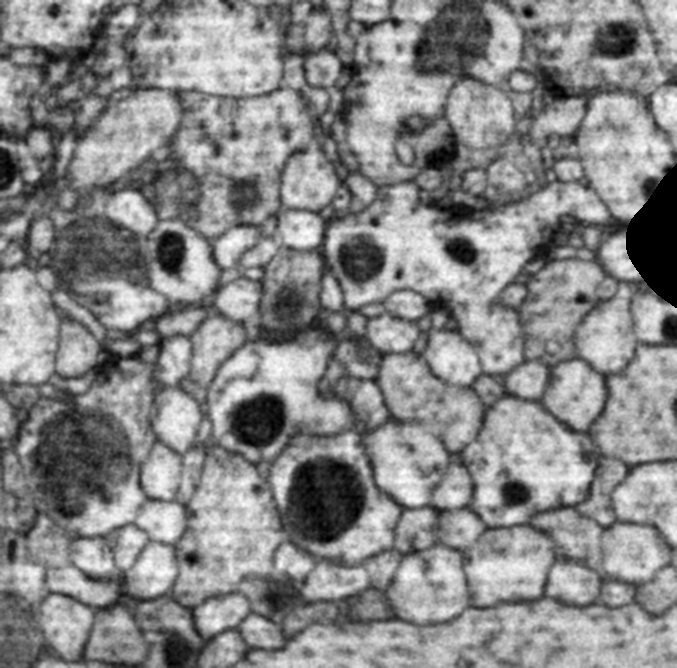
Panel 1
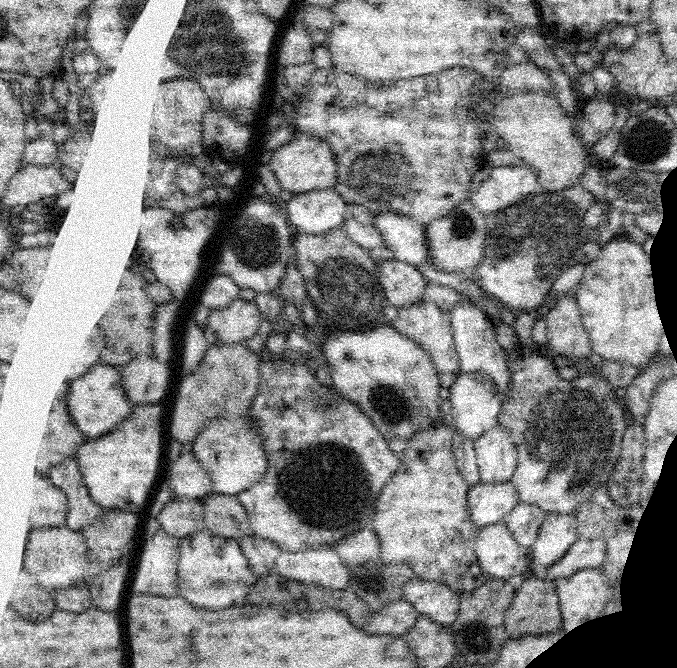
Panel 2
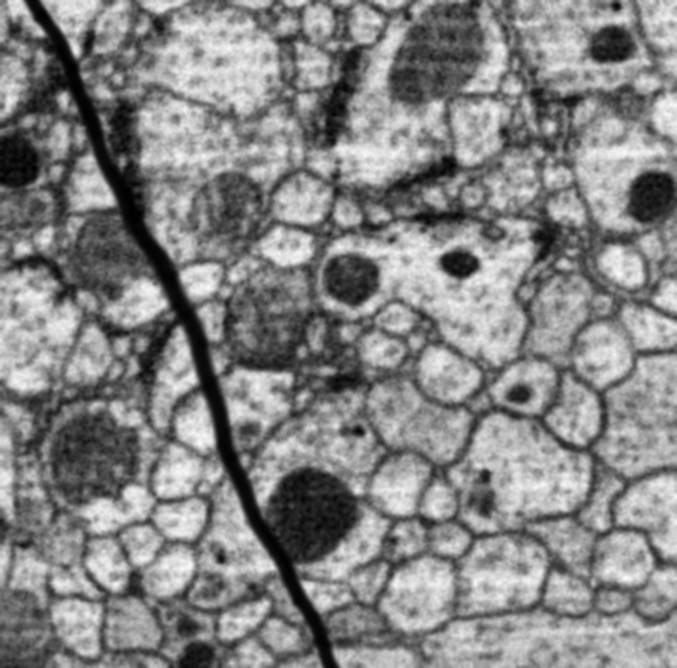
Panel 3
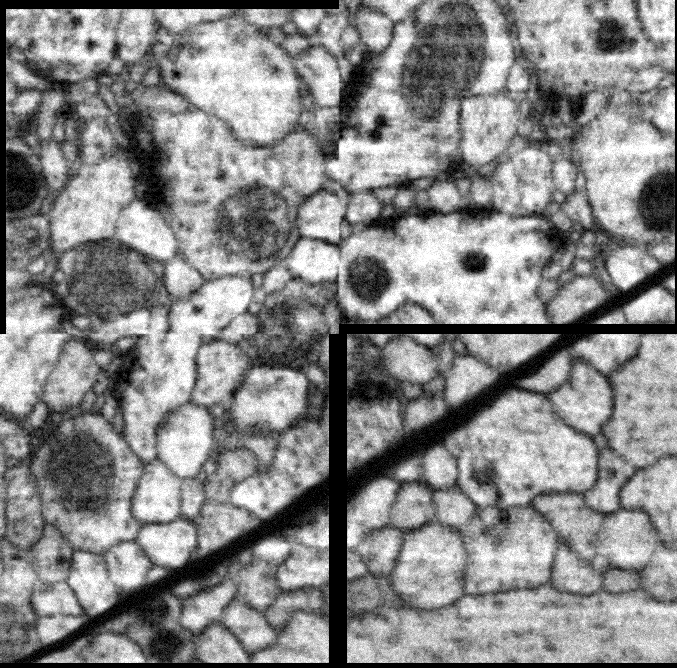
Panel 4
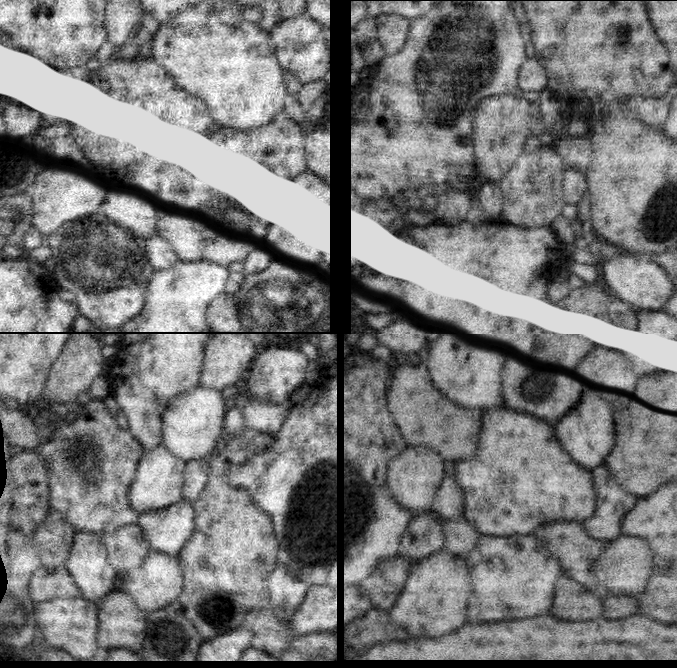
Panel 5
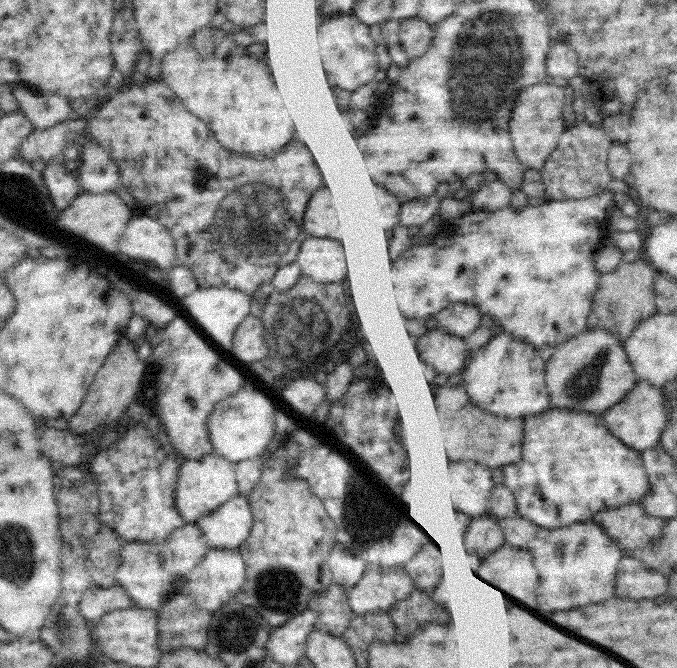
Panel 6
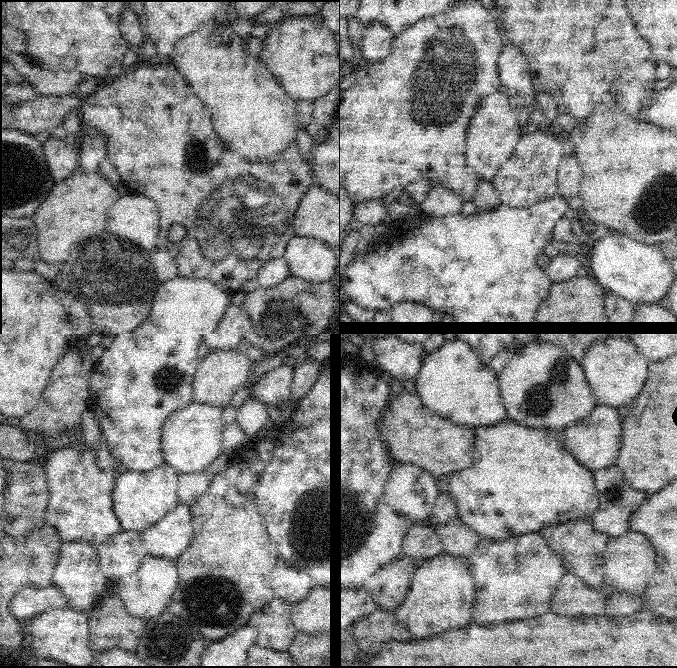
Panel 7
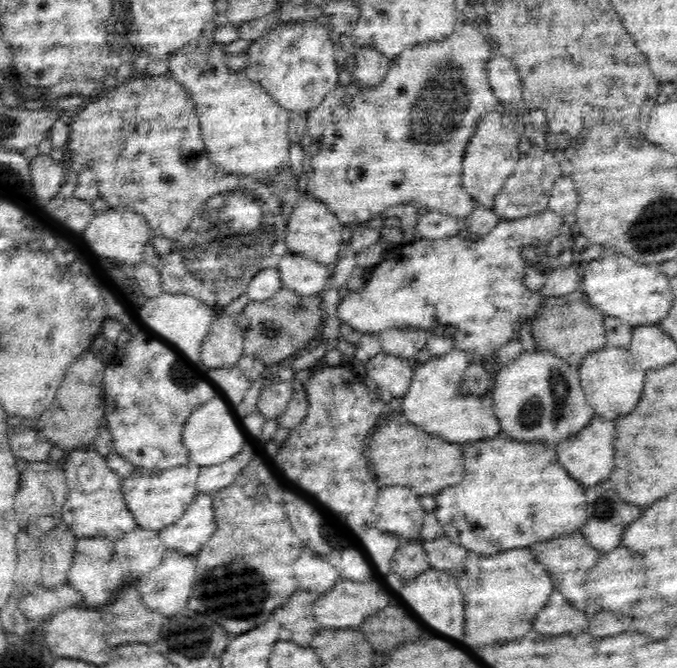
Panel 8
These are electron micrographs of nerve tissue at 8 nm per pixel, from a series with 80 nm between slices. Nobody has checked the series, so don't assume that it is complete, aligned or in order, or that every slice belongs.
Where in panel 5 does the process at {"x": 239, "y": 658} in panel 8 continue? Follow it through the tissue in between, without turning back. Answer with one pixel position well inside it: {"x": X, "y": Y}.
{"x": 217, "y": 654}

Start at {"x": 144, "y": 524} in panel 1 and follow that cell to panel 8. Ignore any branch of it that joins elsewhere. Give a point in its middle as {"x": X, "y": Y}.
{"x": 195, "y": 529}

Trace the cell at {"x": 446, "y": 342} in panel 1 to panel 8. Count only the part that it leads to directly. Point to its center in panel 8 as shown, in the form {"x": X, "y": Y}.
{"x": 433, "y": 403}

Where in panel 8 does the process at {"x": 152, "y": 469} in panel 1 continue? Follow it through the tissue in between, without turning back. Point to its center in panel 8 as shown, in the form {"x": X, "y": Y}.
{"x": 159, "y": 498}

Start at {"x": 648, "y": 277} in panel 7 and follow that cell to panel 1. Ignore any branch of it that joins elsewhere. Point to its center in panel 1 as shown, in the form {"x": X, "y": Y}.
{"x": 622, "y": 257}

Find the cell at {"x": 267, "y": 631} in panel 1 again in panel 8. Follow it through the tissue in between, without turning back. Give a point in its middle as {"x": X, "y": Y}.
{"x": 296, "y": 667}

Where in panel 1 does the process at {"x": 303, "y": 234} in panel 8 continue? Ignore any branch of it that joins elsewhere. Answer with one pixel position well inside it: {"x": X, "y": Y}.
{"x": 310, "y": 183}

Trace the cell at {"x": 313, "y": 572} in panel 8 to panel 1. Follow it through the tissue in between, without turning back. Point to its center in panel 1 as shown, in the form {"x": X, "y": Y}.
{"x": 289, "y": 559}

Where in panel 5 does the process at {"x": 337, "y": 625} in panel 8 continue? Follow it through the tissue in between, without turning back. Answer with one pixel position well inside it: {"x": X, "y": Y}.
{"x": 326, "y": 609}

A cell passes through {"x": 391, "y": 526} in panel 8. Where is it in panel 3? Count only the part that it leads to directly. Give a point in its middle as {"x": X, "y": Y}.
{"x": 395, "y": 489}

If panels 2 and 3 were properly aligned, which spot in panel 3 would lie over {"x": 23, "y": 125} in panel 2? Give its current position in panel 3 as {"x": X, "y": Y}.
{"x": 576, "y": 146}

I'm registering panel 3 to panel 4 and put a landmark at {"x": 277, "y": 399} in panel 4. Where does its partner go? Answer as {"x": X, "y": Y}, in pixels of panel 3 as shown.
{"x": 260, "y": 402}

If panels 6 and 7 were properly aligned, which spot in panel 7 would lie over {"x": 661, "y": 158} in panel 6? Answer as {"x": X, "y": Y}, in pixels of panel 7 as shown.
{"x": 610, "y": 172}

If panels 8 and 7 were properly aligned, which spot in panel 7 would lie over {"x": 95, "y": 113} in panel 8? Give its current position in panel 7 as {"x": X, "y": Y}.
{"x": 107, "y": 102}

